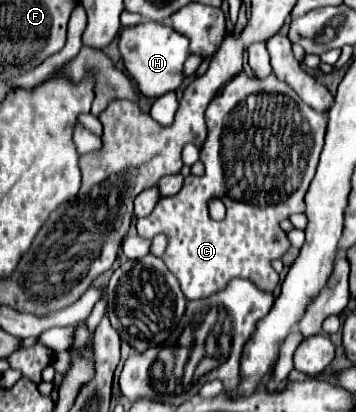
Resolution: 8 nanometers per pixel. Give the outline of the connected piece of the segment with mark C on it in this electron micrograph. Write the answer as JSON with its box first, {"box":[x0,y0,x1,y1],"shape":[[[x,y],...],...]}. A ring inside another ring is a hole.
{"box":[138,74,326,300],"shape":[[[238,74],[232,78],[220,94],[206,108],[208,138],[200,150],[200,160],[206,166],[202,178],[188,176],[178,194],[160,198],[148,218],[138,220],[138,234],[152,240],[156,234],[166,234],[168,246],[162,256],[168,270],[180,280],[186,300],[206,298],[216,290],[222,290],[232,278],[252,280],[266,292],[274,292],[278,286],[278,274],[272,268],[272,260],[282,258],[290,248],[290,242],[278,222],[292,214],[304,212],[304,194],[316,174],[318,156],[324,146],[326,114],[318,114],[296,96],[296,92],[280,82],[274,74],[260,80]],[[218,196],[228,212],[226,218],[216,222],[208,214],[208,200]]]}

